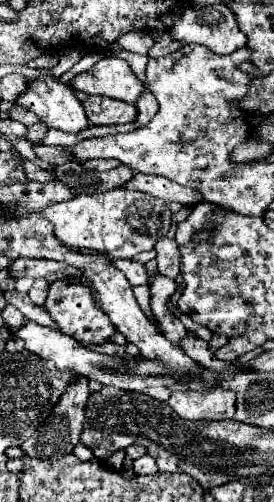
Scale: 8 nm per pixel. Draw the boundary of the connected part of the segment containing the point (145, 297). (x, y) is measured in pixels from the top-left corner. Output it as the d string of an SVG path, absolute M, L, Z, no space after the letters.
M138 285L138 287L134 287L134 297L136 297L140 309L144 311L144 315L146 315L146 317L152 321L152 325L158 329L158 325L156 325L154 319L150 317L150 315L152 315L152 311L150 311L150 287L148 287L148 285Z

